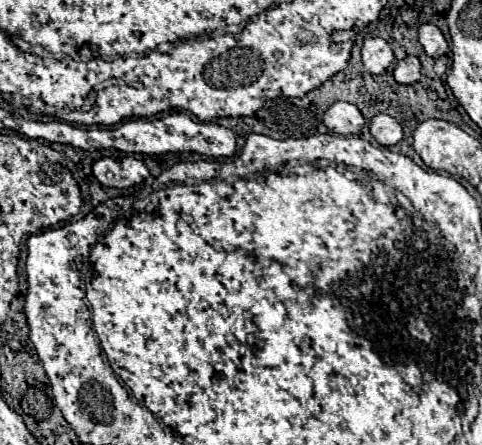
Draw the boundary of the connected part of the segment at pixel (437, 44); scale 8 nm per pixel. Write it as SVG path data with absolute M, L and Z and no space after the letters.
M424 23L420 25L418 29L418 37L420 37L420 43L424 47L424 51L430 55L430 57L440 57L448 51L448 43L442 35L442 31L434 25L434 23Z

